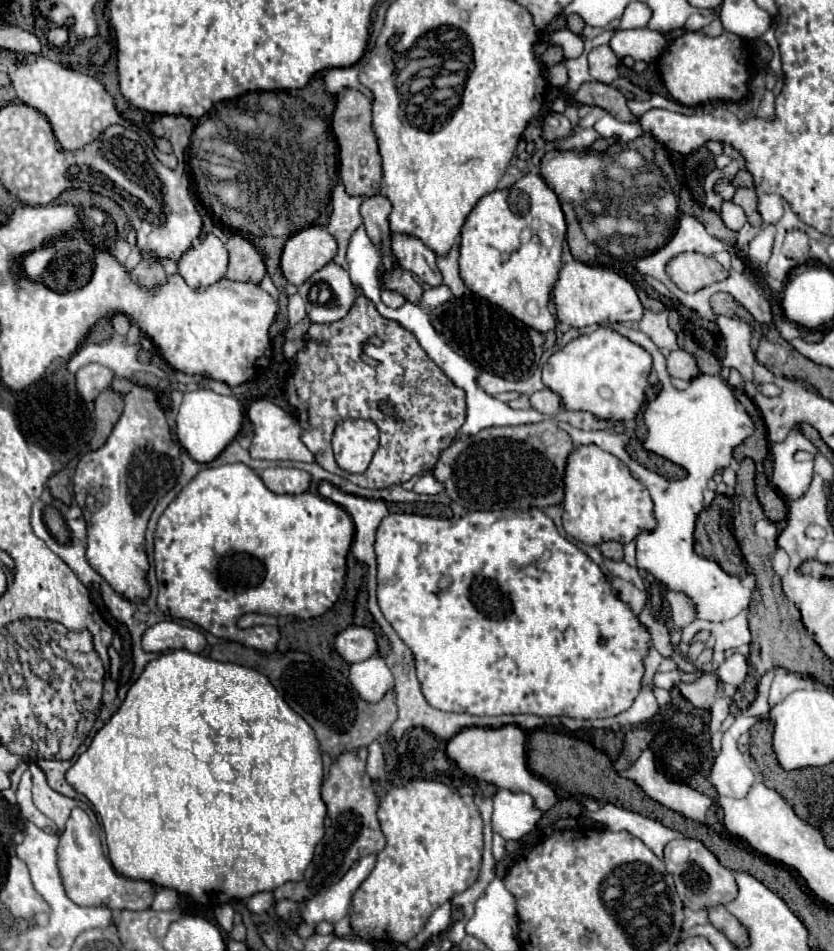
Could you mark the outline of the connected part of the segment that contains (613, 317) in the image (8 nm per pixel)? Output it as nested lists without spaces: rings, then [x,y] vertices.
[[[578,260],[562,266],[560,278],[554,286],[554,306],[556,316],[562,324],[572,328],[586,328],[594,324],[616,324],[616,322],[638,322],[644,314],[644,306],[634,290],[634,286],[612,270],[592,268]]]

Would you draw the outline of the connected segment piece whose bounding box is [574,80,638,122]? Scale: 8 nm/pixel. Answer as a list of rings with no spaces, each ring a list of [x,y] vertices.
[[[596,80],[582,84],[578,88],[578,92],[574,92],[574,102],[588,104],[588,106],[600,106],[606,112],[610,112],[614,118],[618,118],[620,122],[636,122],[638,120],[628,110],[626,98],[614,86],[606,86]]]

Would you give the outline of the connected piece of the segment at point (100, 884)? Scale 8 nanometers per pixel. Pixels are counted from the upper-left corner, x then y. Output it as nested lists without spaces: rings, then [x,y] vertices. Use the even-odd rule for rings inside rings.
[[[74,808],[66,830],[58,842],[58,870],[66,894],[78,906],[106,906],[110,910],[146,910],[154,900],[154,886],[144,880],[130,880],[120,876],[110,860],[102,854],[98,832],[92,828],[88,814],[82,808]]]

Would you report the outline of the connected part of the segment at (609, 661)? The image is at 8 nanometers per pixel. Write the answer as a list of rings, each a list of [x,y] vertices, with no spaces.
[[[540,508],[528,510],[482,510],[468,512],[460,520],[421,516],[408,513],[390,513],[378,526],[376,532],[376,562],[378,562],[378,606],[384,618],[398,632],[402,642],[412,650],[416,674],[422,684],[424,698],[430,706],[446,712],[464,712],[474,716],[500,716],[500,714],[534,714],[534,716],[570,716],[576,720],[610,718],[634,702],[640,692],[640,680],[644,676],[642,658],[650,648],[648,630],[638,624],[632,610],[616,596],[610,580],[602,574],[580,548],[562,538],[552,522]]]

